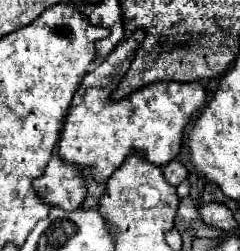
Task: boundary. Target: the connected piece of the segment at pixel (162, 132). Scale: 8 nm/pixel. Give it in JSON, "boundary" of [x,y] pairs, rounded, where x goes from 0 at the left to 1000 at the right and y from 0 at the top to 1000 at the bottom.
{"boundary":[[[600,124],[550,131],[342,315],[258,506],[242,562],[250,633],[317,665],[375,665],[400,729],[442,729],[542,618],[583,618],[658,665],[733,633],[775,490],[808,442],[850,426],[858,402],[858,371],[833,331],[725,323],[658,323],[500,402],[467,402],[458,378],[517,307],[517,283],[542,267],[592,155]]]}

